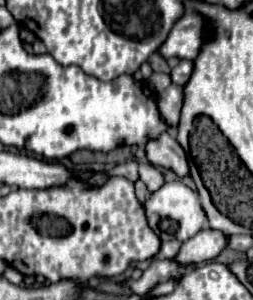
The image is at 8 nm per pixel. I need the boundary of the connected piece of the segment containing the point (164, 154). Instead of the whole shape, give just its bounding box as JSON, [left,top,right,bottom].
[145,132,189,176]

